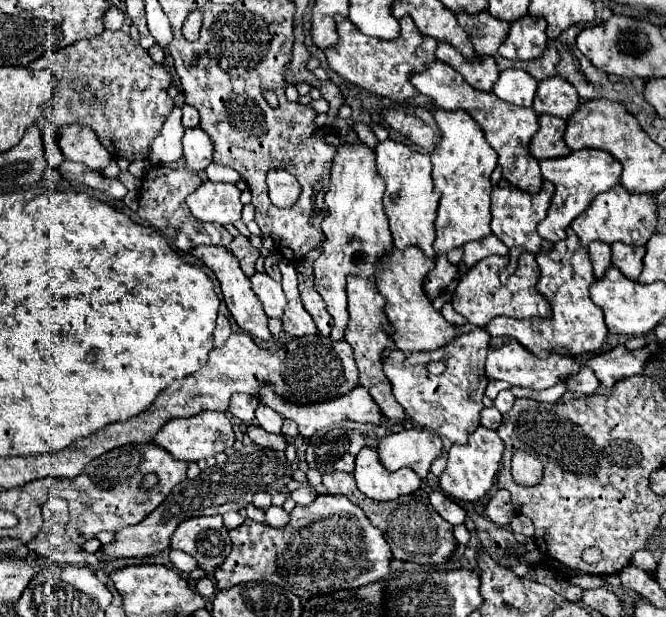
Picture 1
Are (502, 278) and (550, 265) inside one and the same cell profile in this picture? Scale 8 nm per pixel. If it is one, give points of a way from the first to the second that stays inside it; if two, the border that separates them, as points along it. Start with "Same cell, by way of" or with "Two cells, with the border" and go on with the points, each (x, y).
Two cells, with the border (486, 329), (498, 317), (509, 317), (519, 320), (552, 318), (551, 305), (537, 288), (539, 278), (541, 278), (541, 268), (537, 264), (536, 255)

